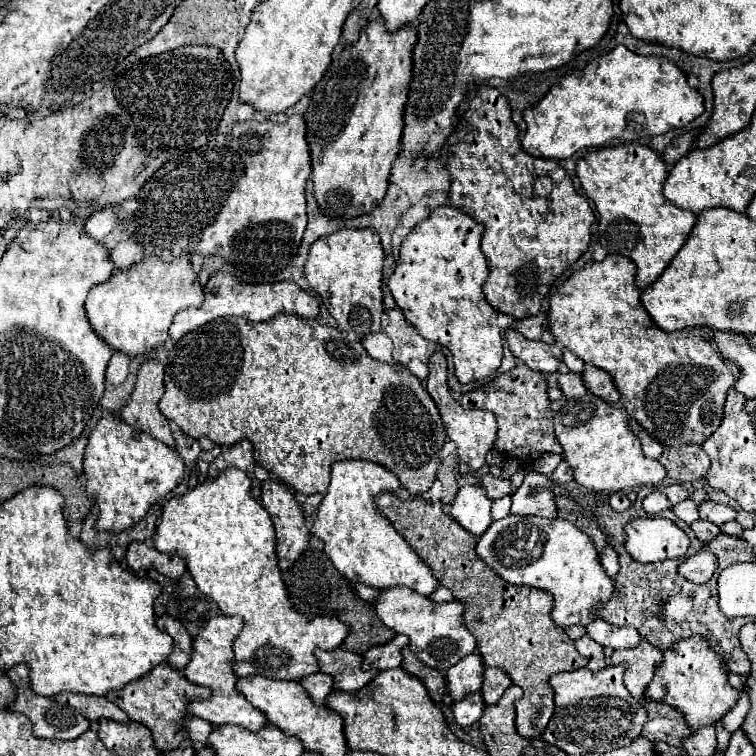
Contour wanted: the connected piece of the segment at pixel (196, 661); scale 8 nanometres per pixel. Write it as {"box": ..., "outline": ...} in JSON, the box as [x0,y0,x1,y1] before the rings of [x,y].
{"box":[183,616,265,732],"outline":[[[215,616],[213,620],[209,620],[203,630],[195,636],[193,642],[193,658],[187,664],[187,668],[183,670],[185,678],[191,680],[193,684],[201,684],[201,686],[209,686],[213,688],[213,696],[207,700],[197,700],[189,704],[189,712],[197,718],[203,718],[215,726],[223,726],[223,724],[237,724],[243,726],[251,732],[257,732],[261,728],[265,728],[265,712],[257,712],[257,708],[253,708],[245,696],[241,696],[235,688],[237,688],[237,674],[233,672],[233,664],[235,664],[235,656],[233,656],[233,640],[237,638],[237,634],[243,628],[243,620],[241,616]]]}

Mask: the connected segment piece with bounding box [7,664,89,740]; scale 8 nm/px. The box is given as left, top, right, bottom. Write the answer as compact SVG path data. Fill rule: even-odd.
M17 664L7 674L13 680L13 684L17 686L17 700L9 708L17 710L17 712L25 714L29 720L33 720L33 734L37 738L75 740L77 736L81 736L83 732L89 730L89 720L85 716L81 716L81 712L77 712L75 708L69 708L65 704L59 704L53 698L45 698L45 696L39 696L33 692L33 688L29 684L29 666L27 664Z

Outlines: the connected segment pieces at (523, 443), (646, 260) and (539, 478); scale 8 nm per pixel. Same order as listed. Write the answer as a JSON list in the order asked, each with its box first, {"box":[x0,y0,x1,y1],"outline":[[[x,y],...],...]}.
[{"box":[459,364,563,464],"outline":[[[519,364],[507,374],[501,374],[495,380],[487,382],[485,386],[463,394],[459,398],[459,404],[463,408],[481,408],[495,412],[499,422],[495,448],[505,452],[507,456],[517,456],[525,460],[523,464],[531,464],[545,452],[563,454],[561,444],[557,444],[553,430],[553,410],[549,408],[551,400],[547,396],[547,388],[549,386],[539,372],[527,368],[525,364]]]},{"box":[577,144,697,290],"outline":[[[623,144],[623,146],[599,148],[599,150],[589,152],[585,158],[579,160],[577,176],[581,180],[581,186],[585,188],[585,196],[589,200],[593,200],[593,204],[595,204],[597,224],[593,226],[593,230],[595,230],[595,234],[599,234],[601,246],[609,254],[621,254],[621,256],[631,258],[637,264],[637,276],[635,276],[637,288],[641,288],[641,290],[647,288],[669,266],[669,262],[681,250],[681,246],[685,244],[689,232],[693,230],[693,226],[697,222],[697,216],[693,212],[677,208],[673,202],[669,202],[663,196],[667,164],[649,146]]]},{"box":[511,472,557,518],"outline":[[[529,472],[523,480],[523,484],[517,488],[517,492],[511,496],[511,514],[521,514],[521,516],[545,516],[553,518],[557,516],[557,502],[553,494],[553,478],[539,474],[539,472]]]}]

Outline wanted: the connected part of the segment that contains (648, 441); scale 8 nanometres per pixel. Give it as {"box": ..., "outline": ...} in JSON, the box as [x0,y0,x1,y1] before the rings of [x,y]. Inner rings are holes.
{"box":[629,420,665,458],"outline":[[[629,420],[629,424],[631,424],[633,434],[641,440],[645,456],[649,456],[649,458],[657,458],[657,456],[661,456],[661,452],[663,452],[665,446],[663,446],[661,442],[653,440],[653,436],[649,436],[649,434],[645,432],[645,428],[641,428],[641,424],[637,424],[637,420]]]}

